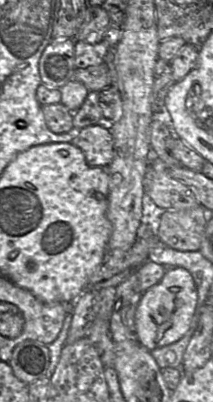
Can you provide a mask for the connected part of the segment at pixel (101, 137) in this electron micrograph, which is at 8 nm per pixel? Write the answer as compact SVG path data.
M103 125L82 128L71 143L83 151L86 162L92 167L108 167L114 158L114 140Z

